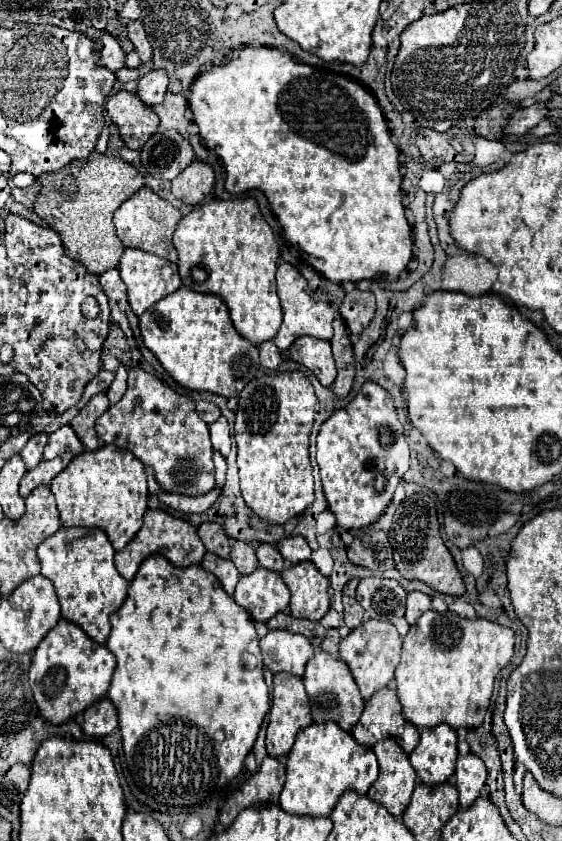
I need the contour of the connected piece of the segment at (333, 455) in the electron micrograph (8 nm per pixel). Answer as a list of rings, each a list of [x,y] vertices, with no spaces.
[[[364,382],[358,396],[322,424],[316,450],[328,508],[334,512],[336,524],[344,530],[364,528],[378,520],[390,504],[410,460],[394,398],[376,382]]]

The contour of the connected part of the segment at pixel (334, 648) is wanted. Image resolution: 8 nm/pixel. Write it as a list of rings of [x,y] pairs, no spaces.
[[[328,628],[326,630],[326,638],[324,638],[324,642],[322,642],[322,648],[324,650],[328,650],[332,656],[338,656],[338,644],[340,644],[340,634],[338,634],[338,630],[336,628]]]

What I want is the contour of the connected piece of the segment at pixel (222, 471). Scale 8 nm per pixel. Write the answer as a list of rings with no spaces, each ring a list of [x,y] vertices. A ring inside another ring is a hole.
[[[214,450],[214,456],[212,456],[212,462],[216,466],[216,486],[224,486],[224,476],[226,476],[226,458]]]

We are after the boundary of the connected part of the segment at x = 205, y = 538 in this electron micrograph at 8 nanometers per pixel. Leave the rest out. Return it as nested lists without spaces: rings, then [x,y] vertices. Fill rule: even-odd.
[[[204,522],[198,526],[198,536],[204,542],[208,552],[218,554],[220,558],[228,558],[230,554],[230,538],[218,522]]]

